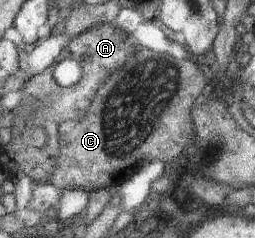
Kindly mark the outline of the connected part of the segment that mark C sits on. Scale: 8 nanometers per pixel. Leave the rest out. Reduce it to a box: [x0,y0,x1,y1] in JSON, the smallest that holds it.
[47,47,205,193]

